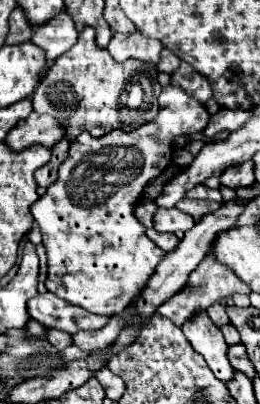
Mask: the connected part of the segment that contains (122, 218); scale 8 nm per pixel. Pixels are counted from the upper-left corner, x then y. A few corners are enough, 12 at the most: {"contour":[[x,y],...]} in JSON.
{"contour":[[209,113],[155,123],[69,145],[31,215],[47,291],[123,313],[165,251],[135,207]]}

